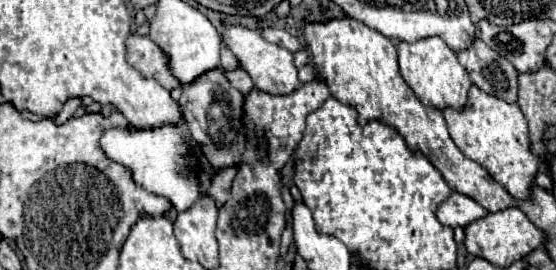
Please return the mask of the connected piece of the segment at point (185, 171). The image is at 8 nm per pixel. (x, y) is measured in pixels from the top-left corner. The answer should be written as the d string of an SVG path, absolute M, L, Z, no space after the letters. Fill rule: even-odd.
M161 124L145 130L133 126L107 128L99 140L99 146L109 160L125 166L131 172L135 184L147 192L167 198L177 212L191 208L199 200L199 174L209 170L209 166L205 158L195 152L191 136L183 124Z

